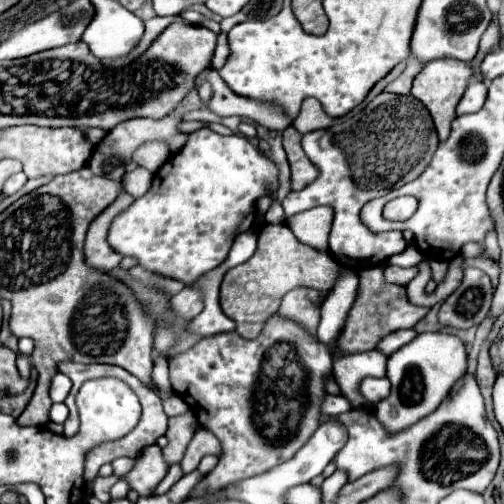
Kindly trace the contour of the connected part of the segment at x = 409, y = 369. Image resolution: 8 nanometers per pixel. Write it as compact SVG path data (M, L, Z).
M444 332L418 334L388 358L388 380L392 382L392 392L374 406L378 420L388 432L400 432L434 412L448 396L454 382L464 376L466 360L466 348L458 336Z

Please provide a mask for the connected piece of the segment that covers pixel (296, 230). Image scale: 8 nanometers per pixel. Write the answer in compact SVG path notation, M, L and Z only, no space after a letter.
M312 208L286 220L292 234L302 242L320 252L328 250L328 232L332 230L332 210Z

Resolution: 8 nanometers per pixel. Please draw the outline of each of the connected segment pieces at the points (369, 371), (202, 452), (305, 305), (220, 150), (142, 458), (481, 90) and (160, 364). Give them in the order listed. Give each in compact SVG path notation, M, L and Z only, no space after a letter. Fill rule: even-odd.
M378 350L360 352L360 354L340 354L334 360L334 374L336 382L342 388L342 396L346 396L352 402L352 408L368 406L368 402L360 396L358 384L364 376L386 376L386 356Z
M200 427L194 433L185 455L180 462L184 474L190 474L192 470L196 470L196 468L198 468L198 462L200 462L202 456L206 456L206 454L218 456L218 454L220 454L220 444L218 444L218 438L216 438L210 430Z
M294 288L292 292L286 292L280 304L280 314L296 320L308 332L316 332L320 320L320 296L322 292L316 292L312 288Z
M209 128L192 132L180 152L172 154L158 174L152 188L122 210L108 228L108 244L120 256L132 256L146 272L190 284L200 274L216 268L228 256L234 238L252 228L256 202L278 190L278 166L266 158L246 137L220 135Z
M152 444L150 448L144 448L144 452L140 452L134 468L124 476L124 480L140 496L152 496L156 484L160 484L160 480L166 474L168 474L168 464L164 464L160 446Z
M472 82L472 84L466 88L466 92L464 92L462 100L458 102L456 114L458 114L458 116L462 116L462 114L478 112L478 110L482 108L484 100L486 100L486 92L488 92L488 88L486 88L486 84L484 84L484 82Z
M156 356L154 360L154 372L152 372L152 378L154 378L154 384L162 390L168 390L170 388L170 380L168 380L168 362L164 356Z

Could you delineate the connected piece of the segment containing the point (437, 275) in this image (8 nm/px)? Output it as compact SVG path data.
M430 260L430 268L432 268L432 280L438 284L440 280L444 280L444 276L448 272L448 262L446 260Z

